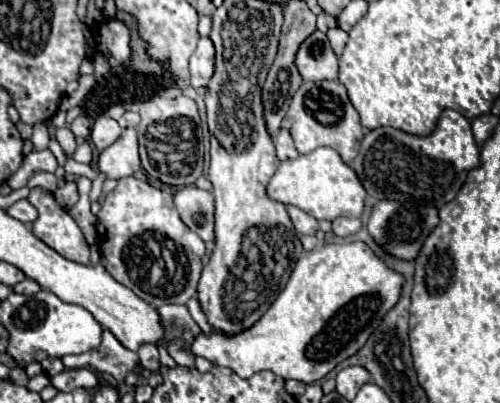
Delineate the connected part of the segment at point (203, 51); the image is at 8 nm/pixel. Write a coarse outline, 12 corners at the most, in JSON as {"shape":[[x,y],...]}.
{"shape":[[200,38],[190,56],[190,80],[206,88],[214,74],[214,44]]}

